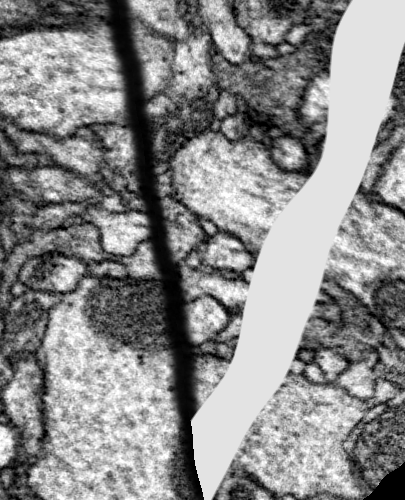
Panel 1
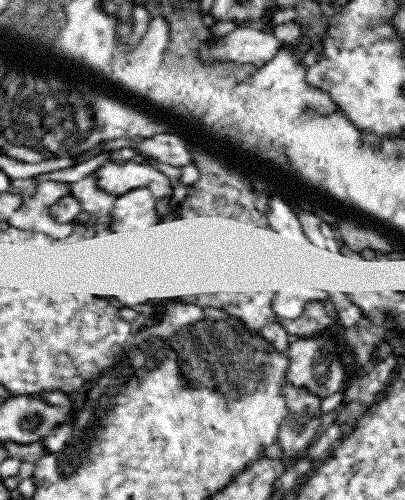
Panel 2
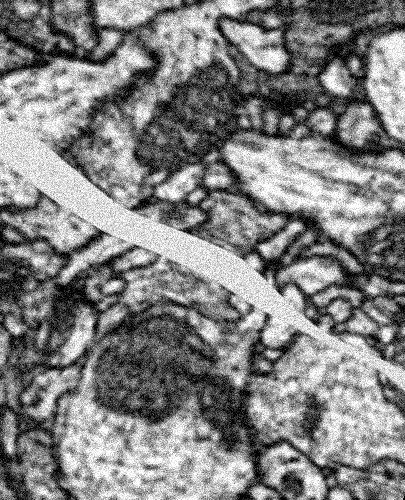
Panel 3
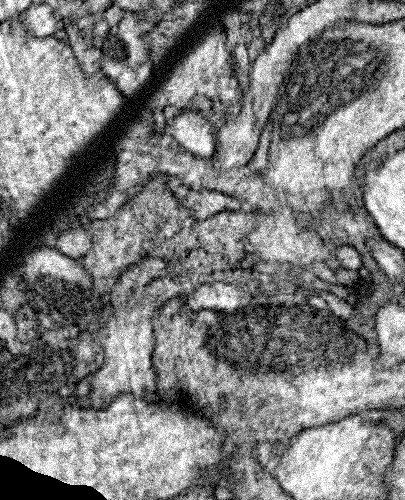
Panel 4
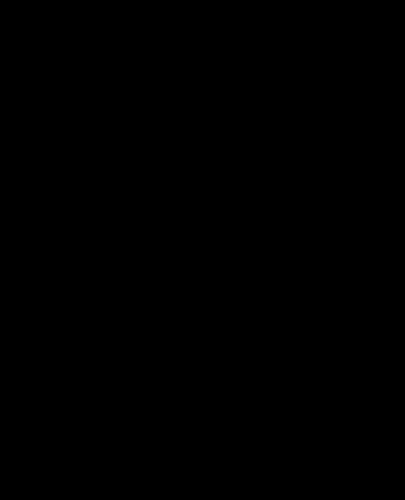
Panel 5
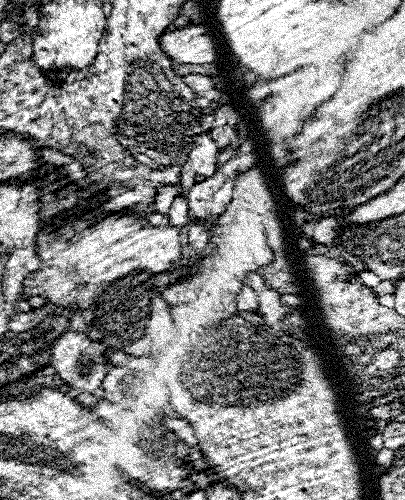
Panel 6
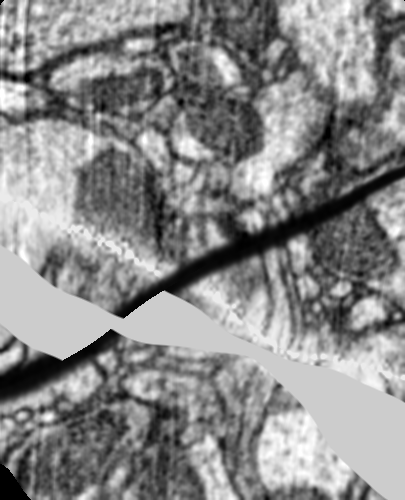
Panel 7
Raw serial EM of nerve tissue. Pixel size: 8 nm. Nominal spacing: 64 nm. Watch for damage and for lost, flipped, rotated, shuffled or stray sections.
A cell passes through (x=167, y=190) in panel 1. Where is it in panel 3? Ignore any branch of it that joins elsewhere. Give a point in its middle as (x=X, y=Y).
(x=217, y=175)

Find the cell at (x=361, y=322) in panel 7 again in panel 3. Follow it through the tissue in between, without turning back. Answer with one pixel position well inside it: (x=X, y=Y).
(x=260, y=47)

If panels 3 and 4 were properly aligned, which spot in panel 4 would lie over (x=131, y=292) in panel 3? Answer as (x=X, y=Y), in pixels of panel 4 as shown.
(x=104, y=245)

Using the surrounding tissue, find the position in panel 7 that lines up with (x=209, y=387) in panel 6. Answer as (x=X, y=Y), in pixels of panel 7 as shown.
(x=114, y=170)

